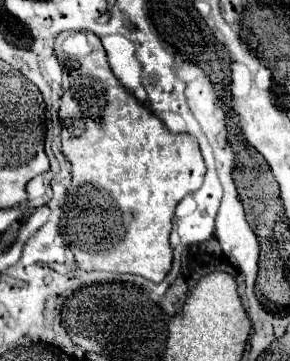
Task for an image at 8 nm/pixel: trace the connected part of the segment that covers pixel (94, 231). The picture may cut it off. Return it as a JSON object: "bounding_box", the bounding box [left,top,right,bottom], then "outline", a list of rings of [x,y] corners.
{"bounding_box":[54,31,206,283],"outline":[[[88,31],[60,33],[54,43],[54,53],[64,71],[64,95],[58,111],[62,123],[62,153],[72,165],[72,189],[60,219],[62,239],[82,271],[134,273],[160,283],[172,263],[168,235],[172,231],[174,209],[186,195],[202,185],[206,173],[198,141],[186,133],[170,133],[150,109],[118,85],[96,35]]]}

